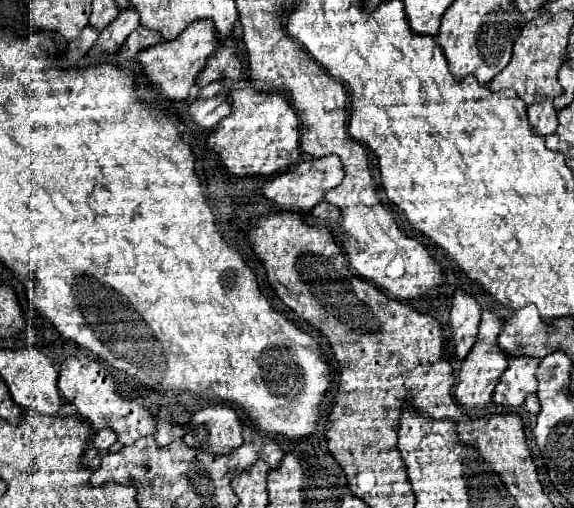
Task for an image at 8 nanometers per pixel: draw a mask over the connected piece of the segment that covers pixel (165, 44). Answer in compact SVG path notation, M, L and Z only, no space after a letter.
M199 20L199 22L191 22L191 26L187 26L183 30L183 34L179 34L179 38L163 40L155 46L149 46L147 50L141 50L137 54L137 60L141 62L143 72L147 74L149 82L159 88L163 98L167 98L167 100L185 100L191 86L195 84L195 80L203 72L203 66L207 64L207 58L219 46L221 46L219 34L215 32L215 26L211 24L211 20Z

